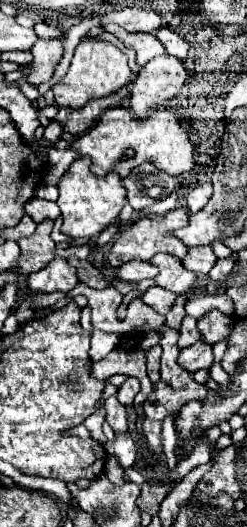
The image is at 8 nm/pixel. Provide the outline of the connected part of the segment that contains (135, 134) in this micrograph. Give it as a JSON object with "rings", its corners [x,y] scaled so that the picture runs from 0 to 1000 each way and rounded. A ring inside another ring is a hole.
{"rings":[[[482,201],[429,207],[364,249],[348,249],[332,260],[316,260],[291,271],[291,283],[308,283],[332,294],[356,294],[372,302],[372,324],[381,332],[429,332],[437,324],[478,324],[486,336],[518,336],[526,324],[575,309],[615,309],[640,321],[656,321],[680,332],[729,332],[769,328],[794,313],[785,302],[785,275],[761,260],[761,249],[729,237],[729,222],[704,211],[656,211],[664,222],[583,222],[567,226],[510,205]],[[437,249],[437,260],[429,260]],[[543,283],[543,302],[494,306],[502,287]]]}

